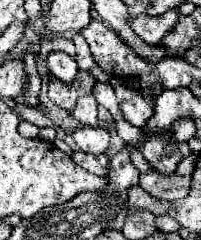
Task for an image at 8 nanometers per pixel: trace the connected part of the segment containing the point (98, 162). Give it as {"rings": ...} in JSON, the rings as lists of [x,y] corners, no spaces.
{"rings":[[[75,150],[73,156],[71,156],[81,168],[89,170],[91,174],[97,174],[97,176],[105,176],[109,170],[111,170],[111,164],[109,164],[109,156],[103,154],[103,156],[93,156],[93,154],[85,154],[83,150]]]}

